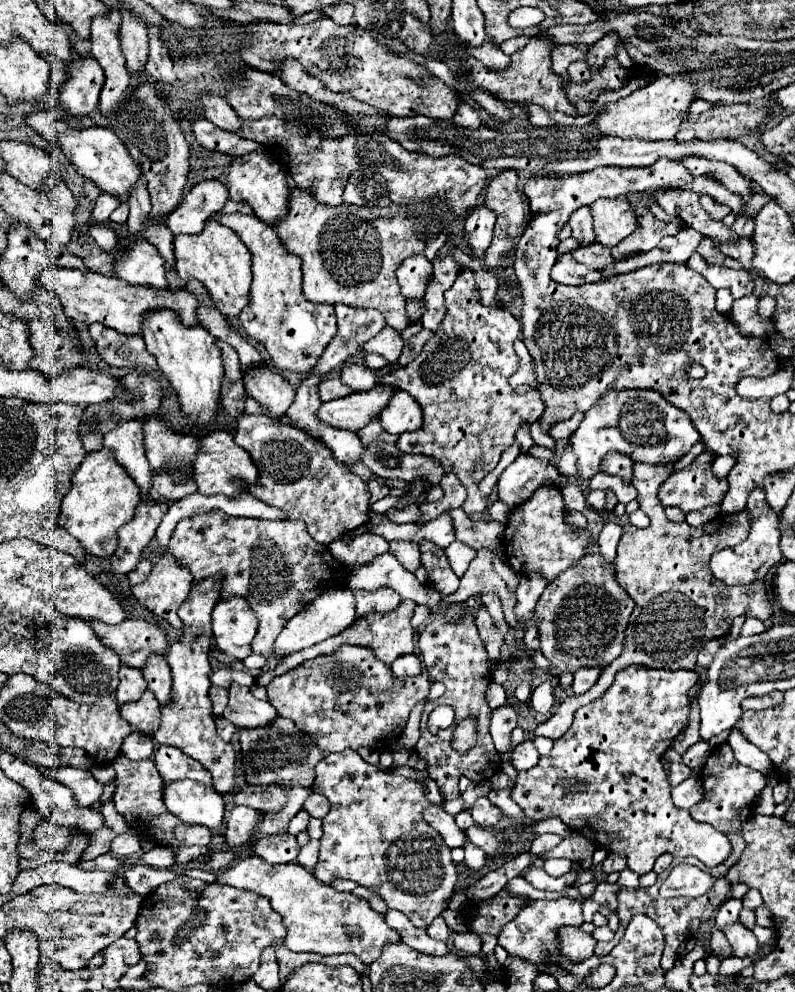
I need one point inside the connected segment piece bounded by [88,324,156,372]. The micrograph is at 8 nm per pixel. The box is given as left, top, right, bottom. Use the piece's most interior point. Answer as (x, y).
(115, 349)

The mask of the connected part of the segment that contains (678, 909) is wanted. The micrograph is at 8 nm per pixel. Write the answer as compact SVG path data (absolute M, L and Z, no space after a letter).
M674 858L671 868L662 872L662 874L658 874L654 886L650 886L650 888L620 888L620 890L618 890L618 908L616 908L616 914L618 914L618 918L620 918L620 928L616 930L614 940L610 940L610 942L598 942L598 944L596 944L596 950L594 950L596 956L606 956L606 954L618 944L618 940L622 938L622 934L624 934L628 922L632 920L632 916L636 916L636 914L646 914L646 916L650 916L650 918L662 928L664 938L666 938L666 948L664 948L664 954L662 954L662 968L664 968L666 972L668 972L670 968L674 968L674 962L676 962L676 956L678 956L678 948L680 948L680 944L684 944L684 942L688 940L690 922L692 922L694 918L700 918L700 920L704 920L704 922L710 920L712 914L716 912L716 908L730 898L730 882L724 880L724 878L718 878L718 880L714 882L712 890L710 890L708 894L704 894L702 898L662 898L662 896L658 894L660 884L666 880L675 864L683 861L684 860Z

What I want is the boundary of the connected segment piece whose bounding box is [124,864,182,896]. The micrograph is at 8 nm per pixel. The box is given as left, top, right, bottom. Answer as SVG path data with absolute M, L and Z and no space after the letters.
M132 866L124 878L128 880L128 886L140 894L140 896L148 896L150 892L154 892L160 884L174 880L178 874L182 874L182 870L174 870L174 868L150 868L150 866Z

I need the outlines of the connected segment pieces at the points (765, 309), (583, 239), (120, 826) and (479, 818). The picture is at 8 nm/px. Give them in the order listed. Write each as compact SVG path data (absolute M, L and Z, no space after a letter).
M760 298L758 300L758 316L760 318L770 318L772 314L774 314L774 306L776 306L776 302L772 300L772 298Z
M588 206L578 208L578 210L570 216L568 224L572 226L572 238L580 240L580 246L582 246L582 248L584 248L584 246L590 246L590 244L596 242L596 236L594 236L594 230L592 230L592 218L590 218L590 210L588 210Z
M112 800L102 804L102 816L104 816L104 824L106 824L108 828L112 828L116 834L122 834L122 832L128 830L128 826L126 826L124 820L122 820L122 816L114 810L114 802L112 802Z
M478 798L478 800L474 802L474 806L470 808L470 812L472 812L474 822L486 824L486 826L488 826L490 822L498 822L500 816L502 816L502 812L500 812L488 798Z

